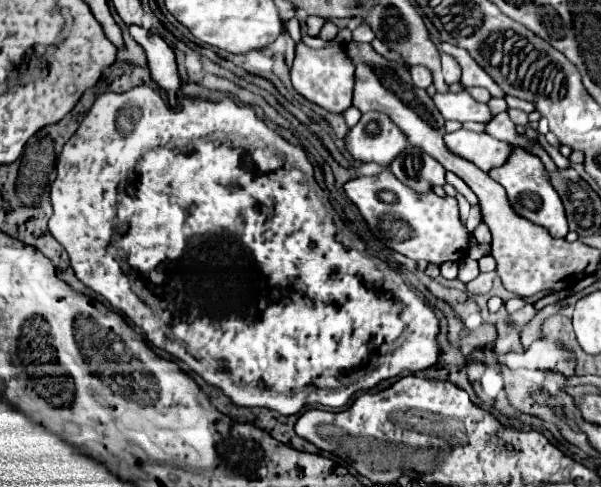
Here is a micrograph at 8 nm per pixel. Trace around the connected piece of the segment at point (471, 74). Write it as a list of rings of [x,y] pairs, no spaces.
[[[442,43],[442,49],[444,49],[444,53],[452,55],[460,63],[460,67],[462,67],[462,85],[464,87],[474,87],[474,85],[476,87],[486,87],[492,97],[504,97],[506,95],[500,89],[500,85],[496,85],[492,81],[492,77],[470,57],[470,53],[466,53],[464,49],[454,47],[450,43]]]

